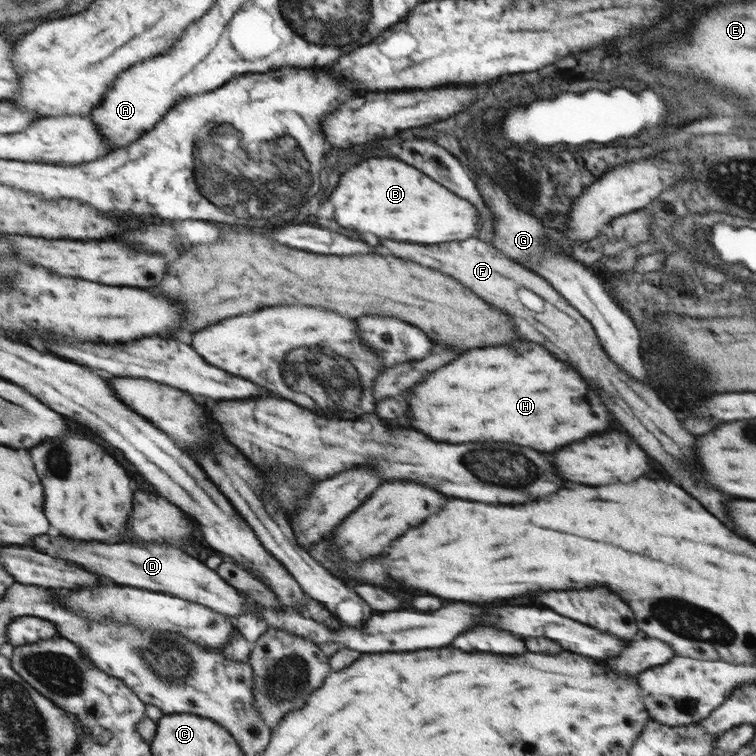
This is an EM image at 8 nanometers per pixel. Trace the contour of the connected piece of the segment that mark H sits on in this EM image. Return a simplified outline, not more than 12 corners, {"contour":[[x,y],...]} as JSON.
{"contour":[[525,340],[411,388],[413,428],[553,452],[611,424]]}

